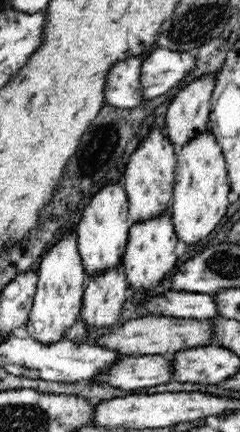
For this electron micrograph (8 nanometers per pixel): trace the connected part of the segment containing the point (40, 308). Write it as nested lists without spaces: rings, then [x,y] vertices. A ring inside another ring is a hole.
[[[69,234],[63,240],[59,240],[41,258],[41,264],[35,268],[35,272],[38,275],[37,289],[26,324],[26,331],[34,342],[51,346],[53,343],[63,342],[67,330],[80,318],[84,281],[87,275],[81,265],[81,255],[77,251],[77,235]]]

